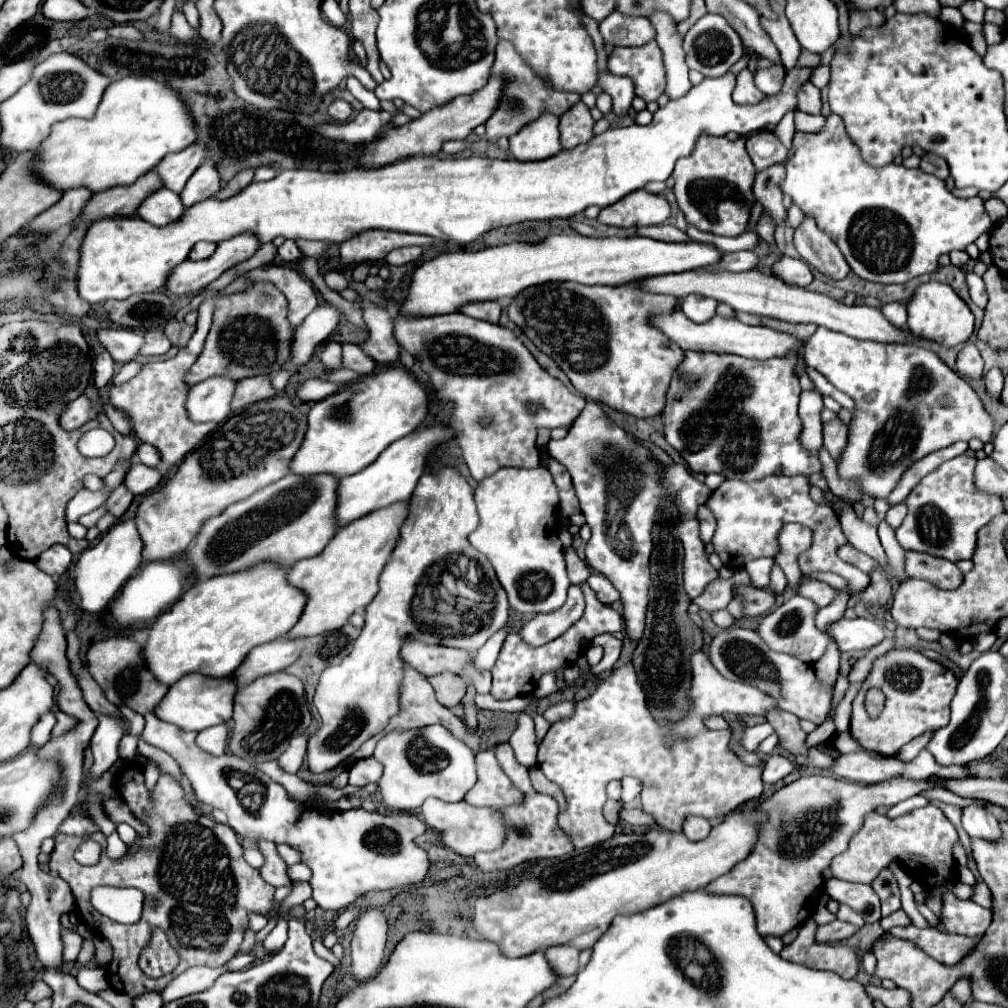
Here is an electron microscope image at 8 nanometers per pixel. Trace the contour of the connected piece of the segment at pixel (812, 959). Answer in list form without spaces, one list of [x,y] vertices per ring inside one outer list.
[[[807,919],[799,927],[799,935],[791,945],[785,945],[781,957],[793,963],[807,965],[811,969],[833,971],[843,979],[853,979],[859,971],[859,957],[853,949],[843,945],[825,945],[815,941],[817,923]]]

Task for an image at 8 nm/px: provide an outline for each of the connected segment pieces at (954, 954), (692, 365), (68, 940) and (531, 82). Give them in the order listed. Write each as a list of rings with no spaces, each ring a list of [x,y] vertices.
[[[907,925],[907,927],[895,927],[889,933],[901,937],[901,939],[915,941],[921,949],[925,949],[925,953],[929,953],[937,961],[943,961],[945,965],[961,961],[965,957],[965,953],[971,951],[977,945],[975,937],[941,933],[933,927],[919,929],[915,925]]]
[[[683,351],[683,361],[673,371],[667,391],[667,403],[661,411],[663,433],[667,443],[681,453],[693,473],[719,473],[727,479],[761,481],[769,475],[809,475],[821,471],[817,455],[807,453],[801,447],[801,419],[797,415],[797,403],[801,395],[799,377],[795,373],[799,357],[787,353],[785,357],[771,359],[745,359],[731,353],[691,353]]]
[[[61,927],[61,939],[63,939],[63,961],[65,963],[75,963],[81,945],[83,945],[83,937],[69,931],[67,927]]]
[[[499,41],[495,65],[493,65],[491,71],[493,73],[507,73],[511,77],[511,81],[509,81],[509,85],[505,89],[505,97],[499,103],[499,109],[485,123],[485,127],[487,127],[485,137],[491,143],[497,143],[499,137],[513,137],[523,125],[535,121],[535,117],[539,117],[539,113],[543,113],[543,109],[547,109],[547,111],[551,111],[555,115],[563,115],[577,101],[581,101],[579,93],[565,93],[565,91],[557,91],[551,85],[547,85],[533,69],[527,67],[527,63],[521,59],[521,55],[515,51],[513,43],[509,43],[509,41]]]

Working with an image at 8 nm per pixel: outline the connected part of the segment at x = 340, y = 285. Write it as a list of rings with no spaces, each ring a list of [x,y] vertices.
[[[327,271],[327,273],[323,275],[323,279],[325,279],[327,287],[337,289],[337,291],[341,291],[341,289],[347,289],[347,287],[349,287],[349,281],[347,281],[339,271]]]

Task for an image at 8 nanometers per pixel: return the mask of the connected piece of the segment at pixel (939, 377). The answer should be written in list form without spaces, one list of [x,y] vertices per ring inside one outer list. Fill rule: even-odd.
[[[817,327],[817,333],[805,343],[805,363],[855,401],[855,413],[849,423],[849,441],[837,459],[837,473],[845,481],[855,481],[861,495],[871,499],[887,499],[901,475],[925,455],[955,441],[981,439],[983,443],[989,443],[993,437],[995,419],[987,413],[979,395],[929,349],[917,345],[879,345]]]

